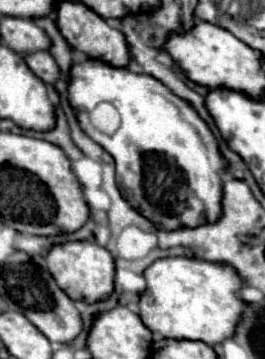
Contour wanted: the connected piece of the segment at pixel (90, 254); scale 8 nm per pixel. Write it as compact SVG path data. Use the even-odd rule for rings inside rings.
M68 241L54 245L44 255L50 275L56 279L58 287L70 295L70 299L80 299L84 303L94 303L106 299L114 289L114 259L112 255L94 241Z

